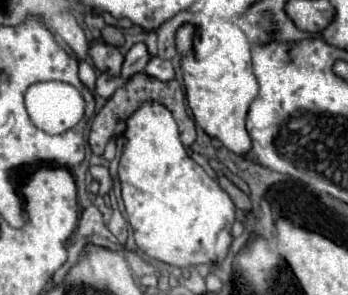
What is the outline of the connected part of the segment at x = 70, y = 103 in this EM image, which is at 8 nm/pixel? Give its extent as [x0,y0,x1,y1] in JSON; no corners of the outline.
[26,81,84,135]

